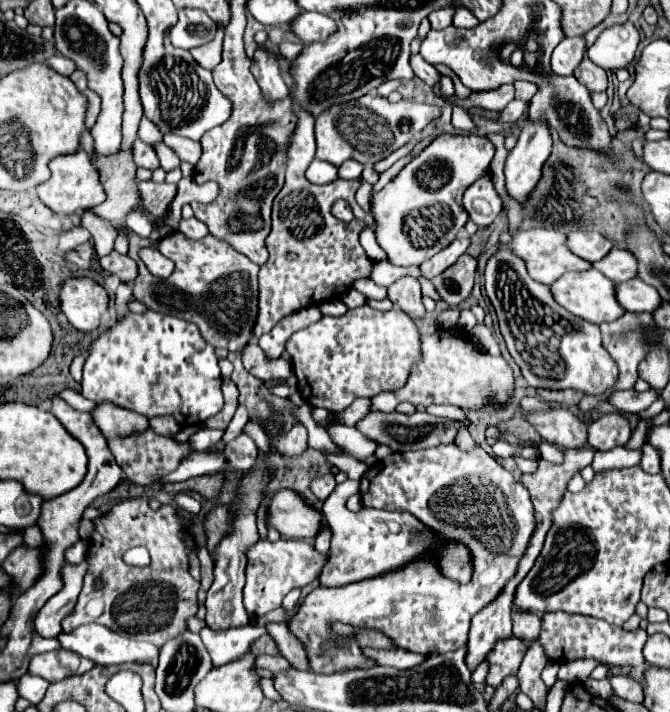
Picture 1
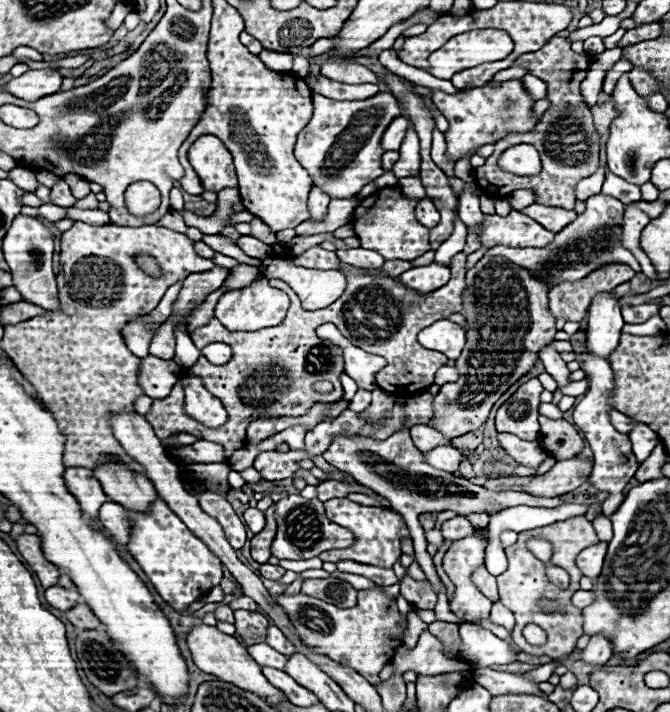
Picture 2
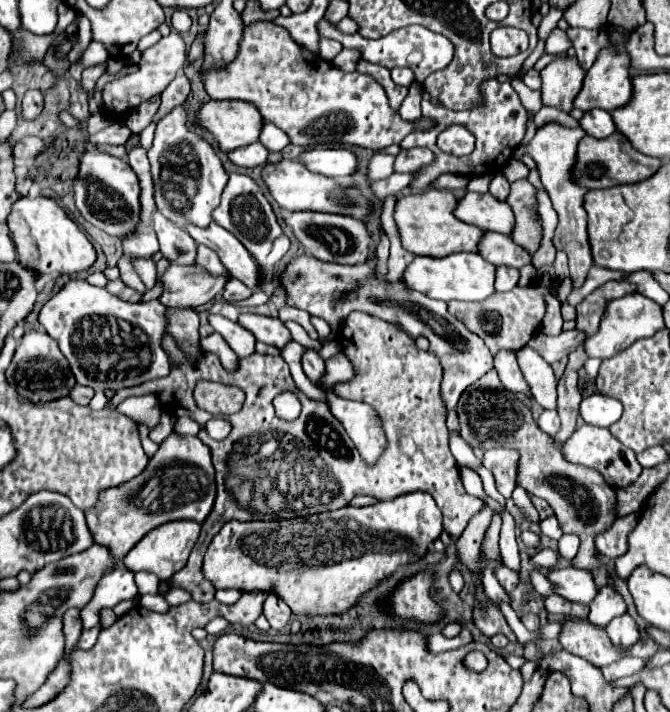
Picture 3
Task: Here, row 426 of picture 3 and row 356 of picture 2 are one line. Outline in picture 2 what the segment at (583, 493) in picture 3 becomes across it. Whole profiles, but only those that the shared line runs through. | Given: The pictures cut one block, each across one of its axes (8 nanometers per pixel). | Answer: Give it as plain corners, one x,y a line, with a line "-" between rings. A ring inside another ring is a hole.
482,256
476,266
466,274
466,290
462,294
462,300
462,314
468,320
468,328
466,346
462,350
462,356
456,360
460,378
454,384
444,384
434,396
434,428
446,438
464,436
468,432
478,430
486,422
494,402
536,366
538,350
548,346
556,334
556,320
548,312
548,284
540,282
536,274
508,262
506,258

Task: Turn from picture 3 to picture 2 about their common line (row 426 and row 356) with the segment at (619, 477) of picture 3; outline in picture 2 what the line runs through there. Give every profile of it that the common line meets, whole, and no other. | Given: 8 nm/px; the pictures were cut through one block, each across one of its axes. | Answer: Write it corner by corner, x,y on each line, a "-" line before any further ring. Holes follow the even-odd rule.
582,320
580,322
580,332
570,338
570,342
572,342
572,346
574,346
576,354
578,354
578,360
582,362
582,366
586,370
586,376
590,380
590,390
580,400
580,404
576,404
576,408
574,408
574,424
582,430
584,438
588,440
590,448
594,452
594,470
592,470
588,480
596,490
608,492
608,498
602,502
602,510
604,510
604,514
612,514
622,504
622,500
624,500
622,490
630,482
630,478
636,474
638,462
636,462
636,458
632,454
632,444
630,444
628,434
620,434
608,422
608,410
612,410
610,400
612,400
614,374
612,374
612,366
610,366
608,358
596,358
594,354
588,354
586,334
584,334
584,330
588,328
586,324
588,324
588,320
-
578,338
582,338
582,340
578,340

